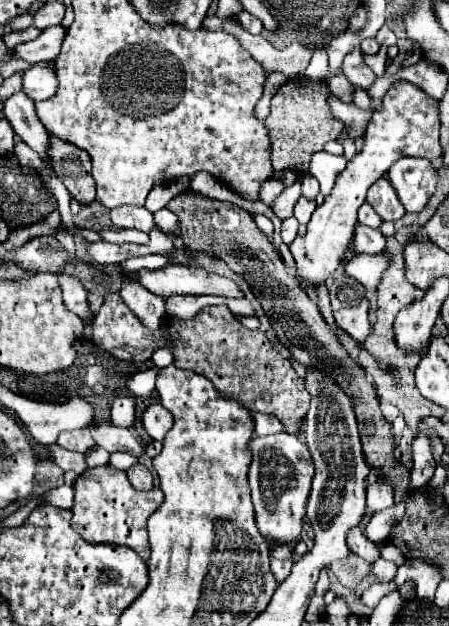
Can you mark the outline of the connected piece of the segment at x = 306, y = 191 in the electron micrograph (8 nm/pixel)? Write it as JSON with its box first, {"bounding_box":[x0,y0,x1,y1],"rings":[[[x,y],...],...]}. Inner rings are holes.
{"bounding_box":[301,174,319,200],"rings":[[[309,174],[301,182],[301,196],[305,196],[307,200],[315,200],[319,196],[319,182]]]}

